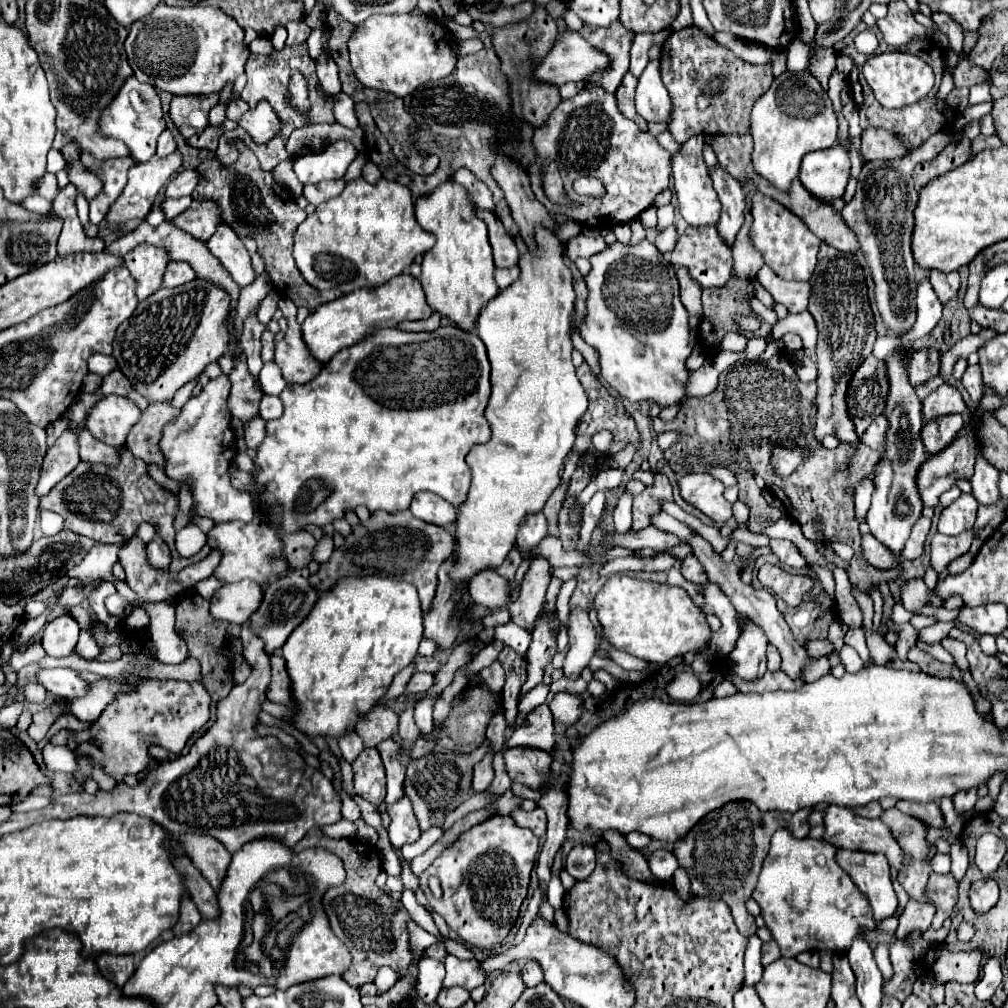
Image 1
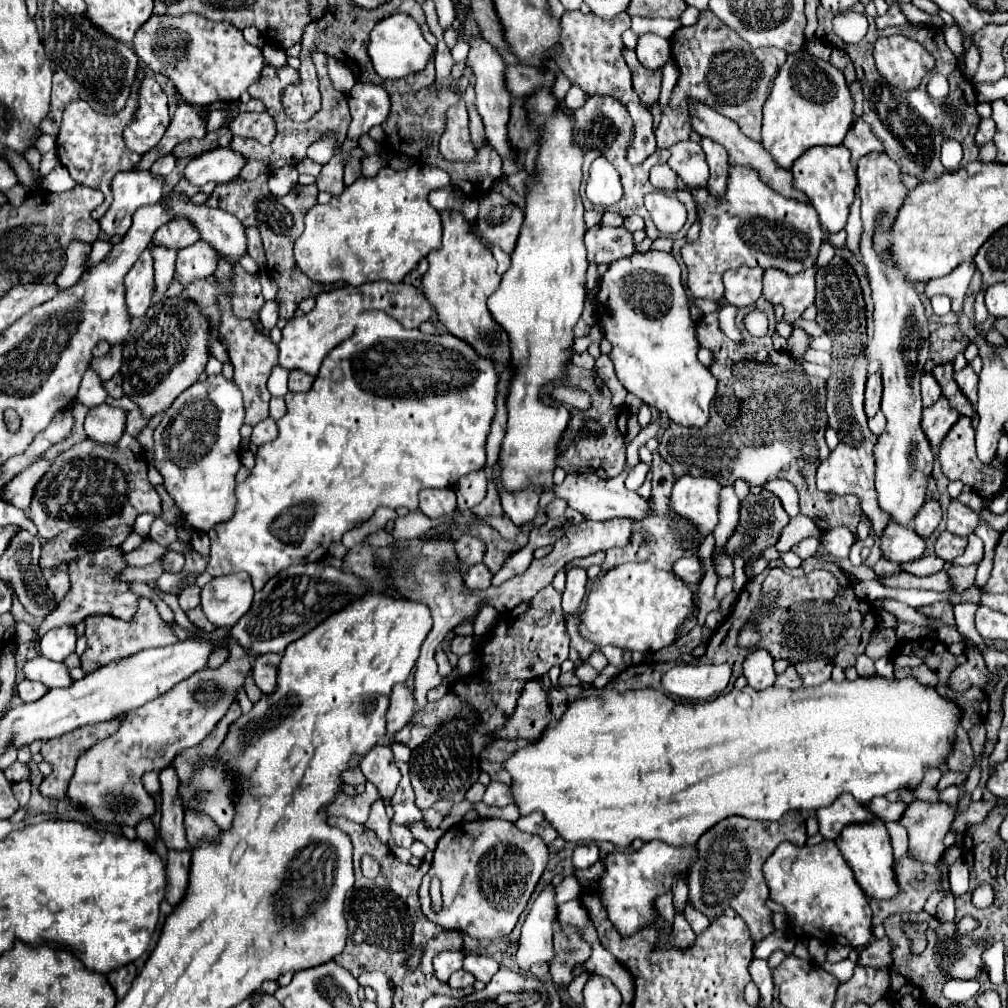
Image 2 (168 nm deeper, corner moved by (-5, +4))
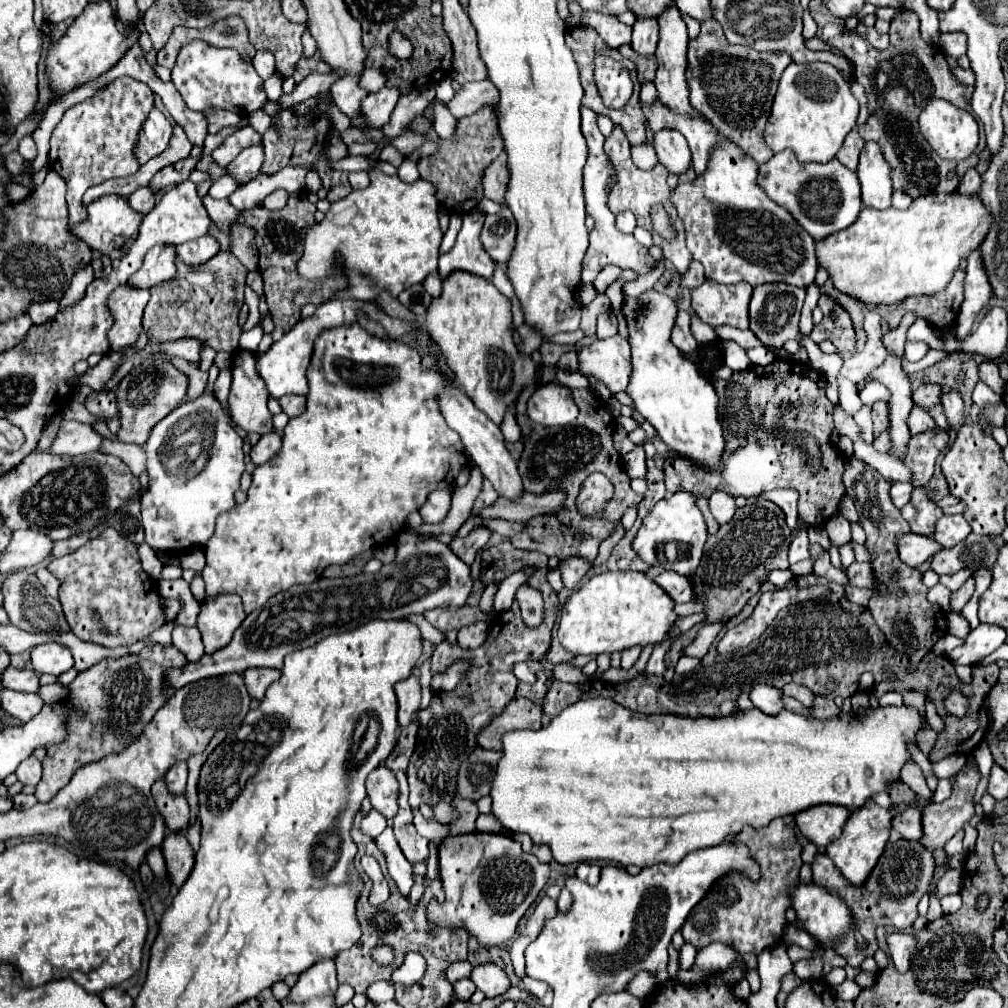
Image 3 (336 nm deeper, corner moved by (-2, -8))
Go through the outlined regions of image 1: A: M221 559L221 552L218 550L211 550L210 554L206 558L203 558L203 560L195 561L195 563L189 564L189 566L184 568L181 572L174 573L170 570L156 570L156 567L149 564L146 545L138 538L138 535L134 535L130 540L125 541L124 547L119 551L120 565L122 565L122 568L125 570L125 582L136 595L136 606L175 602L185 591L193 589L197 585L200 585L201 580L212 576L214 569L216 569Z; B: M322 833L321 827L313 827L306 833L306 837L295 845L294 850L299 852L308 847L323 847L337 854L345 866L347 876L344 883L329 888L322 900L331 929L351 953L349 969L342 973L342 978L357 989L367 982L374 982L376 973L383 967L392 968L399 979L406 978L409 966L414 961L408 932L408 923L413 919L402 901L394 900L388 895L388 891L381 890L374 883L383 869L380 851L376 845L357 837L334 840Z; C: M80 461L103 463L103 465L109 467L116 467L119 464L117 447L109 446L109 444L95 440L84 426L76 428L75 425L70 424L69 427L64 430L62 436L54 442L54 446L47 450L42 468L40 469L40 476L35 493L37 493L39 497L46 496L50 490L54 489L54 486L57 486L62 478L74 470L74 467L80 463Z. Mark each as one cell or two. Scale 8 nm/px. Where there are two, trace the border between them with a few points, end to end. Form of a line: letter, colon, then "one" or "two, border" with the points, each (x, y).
A: one
B: one
C: two, border (76, 428), (78, 457), (81, 460)

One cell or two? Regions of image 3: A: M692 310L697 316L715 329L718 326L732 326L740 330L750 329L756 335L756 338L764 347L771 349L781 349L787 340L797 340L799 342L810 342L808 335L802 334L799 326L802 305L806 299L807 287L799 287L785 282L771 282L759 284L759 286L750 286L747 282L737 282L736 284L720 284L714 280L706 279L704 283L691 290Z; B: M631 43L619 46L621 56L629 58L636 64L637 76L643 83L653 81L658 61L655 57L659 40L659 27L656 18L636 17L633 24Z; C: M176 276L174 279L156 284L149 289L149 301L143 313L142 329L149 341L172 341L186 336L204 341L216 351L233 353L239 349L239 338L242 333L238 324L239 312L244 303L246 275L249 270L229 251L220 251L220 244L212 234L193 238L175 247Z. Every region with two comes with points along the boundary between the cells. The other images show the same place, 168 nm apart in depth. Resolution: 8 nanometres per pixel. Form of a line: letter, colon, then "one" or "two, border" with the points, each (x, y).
A: two, border (753, 287), (748, 298), (747, 307), (749, 327)
B: two, border (631, 43), (631, 47), (638, 53), (654, 55)
C: two, border (221, 251), (217, 251), (206, 261), (195, 265), (185, 263), (177, 257)

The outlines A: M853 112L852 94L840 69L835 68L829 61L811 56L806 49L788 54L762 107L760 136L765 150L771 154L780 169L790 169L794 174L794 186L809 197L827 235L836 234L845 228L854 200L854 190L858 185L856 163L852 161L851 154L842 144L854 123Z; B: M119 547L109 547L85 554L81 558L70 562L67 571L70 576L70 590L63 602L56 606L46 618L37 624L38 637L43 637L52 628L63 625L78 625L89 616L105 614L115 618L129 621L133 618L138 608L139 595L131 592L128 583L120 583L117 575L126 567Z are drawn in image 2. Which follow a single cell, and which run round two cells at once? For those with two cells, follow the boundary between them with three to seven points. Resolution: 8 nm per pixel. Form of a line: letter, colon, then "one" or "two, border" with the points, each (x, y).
A: two, border (841, 143), (836, 145), (820, 144), (811, 147), (789, 168)
B: one

